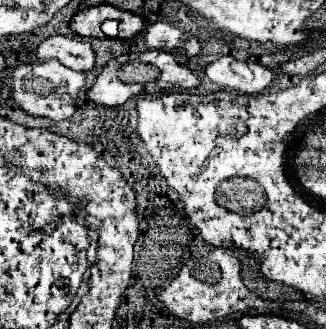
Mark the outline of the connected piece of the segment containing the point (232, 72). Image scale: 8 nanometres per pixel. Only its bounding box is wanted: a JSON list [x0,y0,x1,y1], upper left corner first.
[205,57,277,93]

